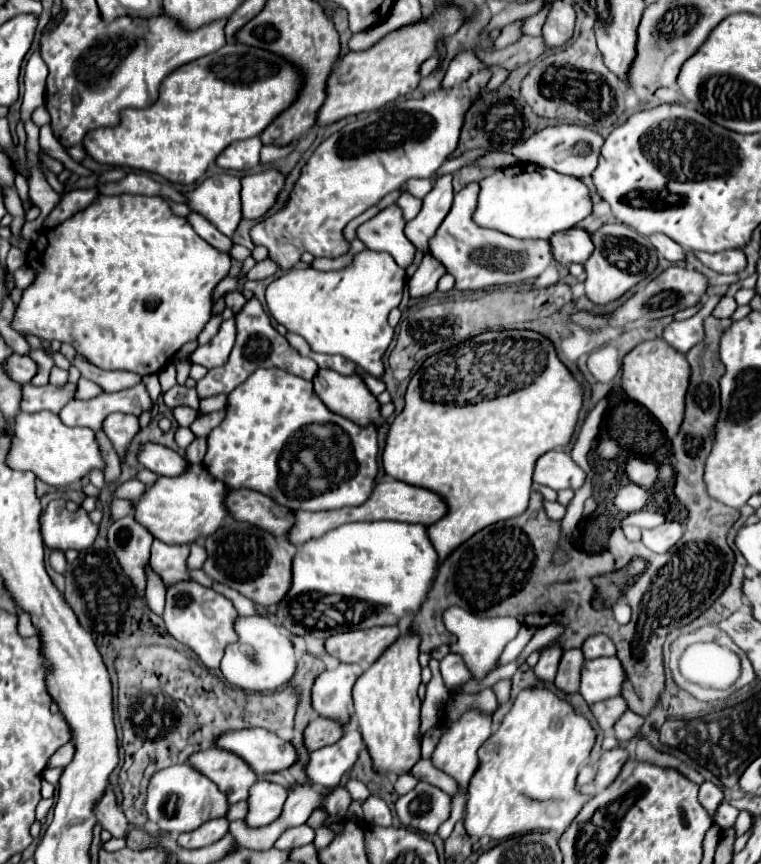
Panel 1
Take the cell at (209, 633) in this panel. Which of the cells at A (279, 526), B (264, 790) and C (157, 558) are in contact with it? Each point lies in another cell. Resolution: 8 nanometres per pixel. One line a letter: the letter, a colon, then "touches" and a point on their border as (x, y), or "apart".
A: apart
B: apart
C: touches (178, 581)

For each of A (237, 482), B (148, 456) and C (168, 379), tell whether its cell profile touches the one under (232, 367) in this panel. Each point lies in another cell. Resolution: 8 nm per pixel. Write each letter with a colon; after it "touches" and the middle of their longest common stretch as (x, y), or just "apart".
A: touches (271, 368)
B: apart
C: apart

